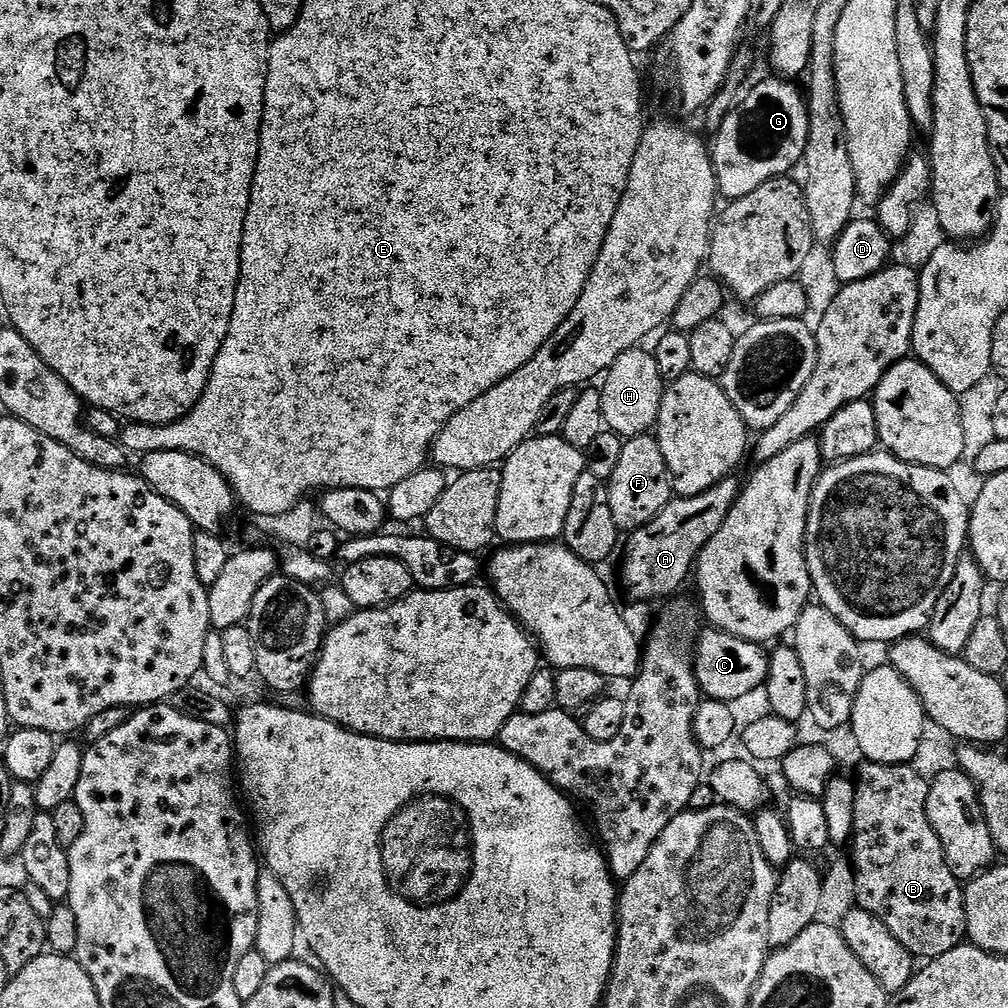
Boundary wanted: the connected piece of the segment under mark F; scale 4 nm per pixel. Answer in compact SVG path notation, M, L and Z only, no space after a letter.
M645 434L625 439L616 456L616 465L612 468L612 477L607 477L608 497L610 498L610 510L614 510L614 522L621 533L631 534L636 529L646 526L656 517L662 509L674 499L672 490L672 475L668 473L666 458L662 458L660 444L655 435Z

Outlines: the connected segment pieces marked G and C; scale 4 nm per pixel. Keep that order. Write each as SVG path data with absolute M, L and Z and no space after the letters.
M772 78L756 84L728 113L722 122L720 131L715 133L716 145L711 145L712 165L716 175L716 186L721 197L731 202L738 198L746 198L746 194L754 194L758 186L771 180L778 180L789 175L792 167L799 165L804 159L806 142L808 141L808 102L803 91L795 88L788 78Z
M704 630L694 645L696 681L701 693L709 700L732 701L744 697L750 690L765 686L769 653L761 645L751 644L729 632Z

